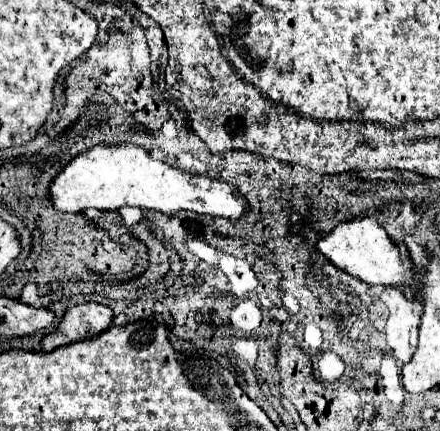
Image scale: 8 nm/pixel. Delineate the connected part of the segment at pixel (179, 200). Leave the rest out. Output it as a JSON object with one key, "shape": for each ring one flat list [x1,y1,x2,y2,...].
{"shape":[[134,143,94,145,86,153,74,157,52,181,50,195,54,209,66,213,82,213,86,209,118,211,120,207,130,205,162,213,178,213,184,209,200,215,240,219,250,207,246,197,234,185,170,167,164,161,152,159,146,149]]}

